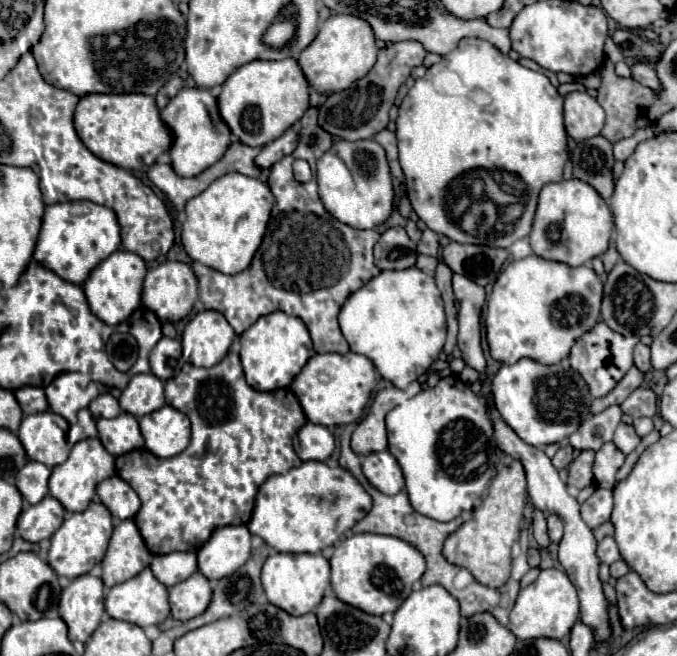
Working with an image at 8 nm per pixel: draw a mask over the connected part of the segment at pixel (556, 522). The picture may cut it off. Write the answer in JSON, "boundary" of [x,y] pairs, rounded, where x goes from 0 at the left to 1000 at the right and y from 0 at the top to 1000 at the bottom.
{"boundary":[[[809,784],[806,787],[806,799],[809,799],[809,817],[815,826],[827,826],[830,823],[830,793],[818,784]]]}

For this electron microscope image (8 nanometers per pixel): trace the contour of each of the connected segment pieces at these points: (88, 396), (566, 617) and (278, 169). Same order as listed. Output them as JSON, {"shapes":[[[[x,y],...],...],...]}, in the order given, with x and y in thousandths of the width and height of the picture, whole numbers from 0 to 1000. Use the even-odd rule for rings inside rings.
{"shapes":[[[[95,567],[77,579],[65,591],[74,625],[97,637],[103,646],[112,643],[112,628],[130,622],[130,616],[148,601],[145,588],[133,582],[130,588],[115,585],[115,573],[106,567]]],[[[821,866],[801,869],[783,893],[768,899],[765,915],[753,933],[750,960],[765,976],[792,976],[792,973],[830,976],[833,970],[842,966],[848,948],[854,945],[854,927],[857,927],[854,905],[842,881],[830,869],[821,869]]],[[[455,165],[434,195],[443,207],[437,229],[408,247],[408,253],[399,259],[396,284],[408,308],[384,378],[378,381],[369,405],[346,421],[304,409],[298,402],[287,402],[295,460],[304,473],[331,479],[349,512],[369,500],[384,482],[414,473],[428,482],[440,482],[452,494],[470,540],[511,540],[514,521],[502,506],[499,476],[520,445],[526,445],[532,436],[538,436],[538,430],[561,415],[549,390],[549,378],[561,357],[555,351],[532,354],[502,341],[493,329],[487,329],[464,293],[464,274],[458,280],[443,280],[431,271],[431,247],[437,241],[452,244],[464,262],[470,241],[493,220],[490,204],[470,189],[470,165]],[[458,207],[467,207],[464,223],[458,220]]]]}

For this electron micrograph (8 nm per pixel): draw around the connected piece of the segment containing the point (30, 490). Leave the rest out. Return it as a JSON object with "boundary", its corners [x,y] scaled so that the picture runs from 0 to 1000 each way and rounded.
{"boundary":[[[44,701],[24,723],[24,744],[44,768],[53,768],[59,765],[59,759],[71,753],[71,729],[74,729],[74,713]]]}

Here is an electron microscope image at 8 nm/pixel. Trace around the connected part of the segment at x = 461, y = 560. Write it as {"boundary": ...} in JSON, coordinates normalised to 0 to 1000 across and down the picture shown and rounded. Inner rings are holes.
{"boundary":[[[765,701],[742,713],[727,732],[721,753],[712,759],[709,771],[700,774],[697,793],[685,796],[674,811],[668,811],[656,826],[656,851],[679,866],[688,866],[709,890],[721,896],[739,896],[753,878],[753,835],[768,817],[768,796],[774,790],[774,759],[777,759],[777,729],[774,713]]]}

